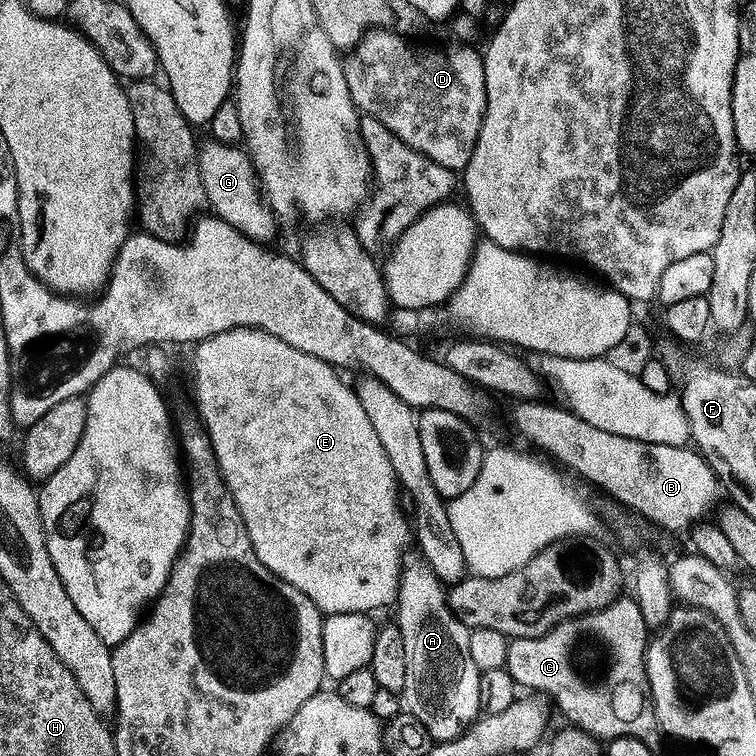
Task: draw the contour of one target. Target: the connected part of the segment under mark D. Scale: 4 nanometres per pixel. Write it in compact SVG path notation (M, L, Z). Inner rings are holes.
M377 26L355 44L343 57L346 86L350 86L350 98L365 116L378 118L406 146L418 150L426 158L453 170L462 170L474 154L478 142L478 130L482 130L482 118L486 114L486 74L484 57L472 49L468 42L451 42L445 48L419 48L403 40L388 26Z

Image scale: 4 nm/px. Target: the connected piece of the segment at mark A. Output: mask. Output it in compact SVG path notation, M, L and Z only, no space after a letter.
M421 558L405 559L400 573L400 586L396 590L394 623L402 634L402 646L406 646L406 686L402 693L403 707L422 726L426 726L433 741L452 740L467 732L471 724L481 715L479 680L481 670L470 658L470 629L448 608L446 585L434 574L427 562Z

